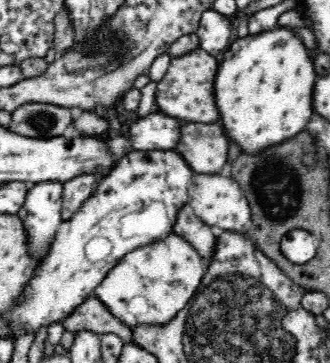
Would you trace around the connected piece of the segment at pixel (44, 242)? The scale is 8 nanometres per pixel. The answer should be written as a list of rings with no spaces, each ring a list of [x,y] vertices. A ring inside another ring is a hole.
[[[41,181],[38,183],[28,183],[27,193],[22,208],[18,210],[18,216],[22,220],[22,225],[26,229],[26,250],[28,256],[34,258],[32,267],[32,279],[37,271],[42,267],[44,260],[49,256],[54,238],[63,222],[61,218],[61,208],[63,203],[63,185],[58,182]]]

